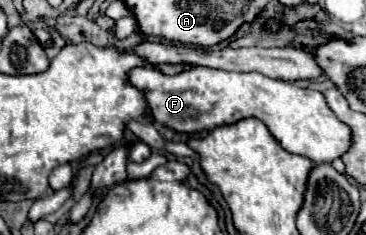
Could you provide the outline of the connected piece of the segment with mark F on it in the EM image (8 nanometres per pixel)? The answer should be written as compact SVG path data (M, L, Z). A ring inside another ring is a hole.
M190 66L170 76L158 68L132 68L128 72L128 82L134 84L146 96L146 104L150 104L150 122L174 132L206 134L218 126L236 124L238 120L244 120L244 118L258 118L268 126L270 134L278 140L278 144L284 150L306 156L318 164L332 162L334 158L340 158L350 148L350 128L334 116L334 112L326 106L326 100L320 92L304 90L290 82L274 80L258 72L228 72L228 70Z

